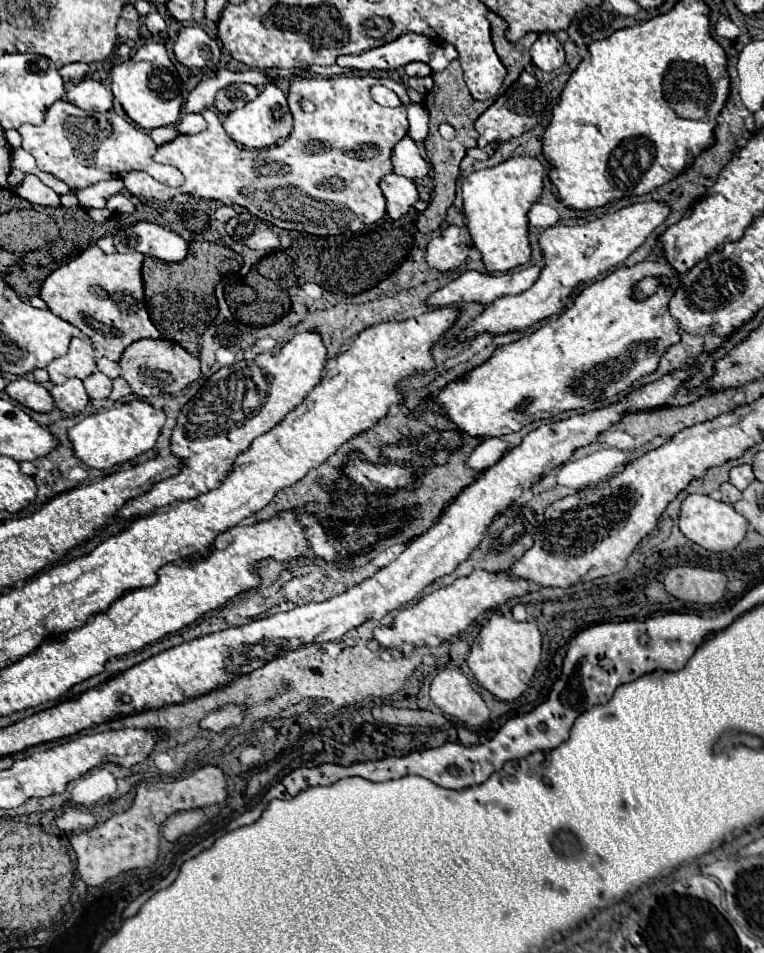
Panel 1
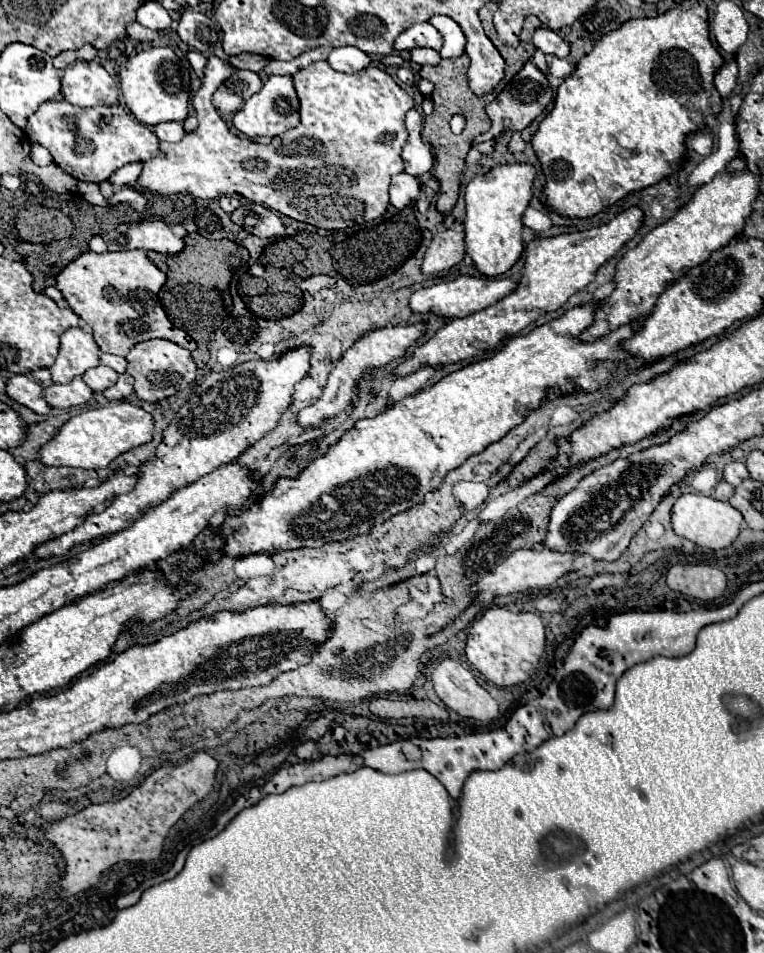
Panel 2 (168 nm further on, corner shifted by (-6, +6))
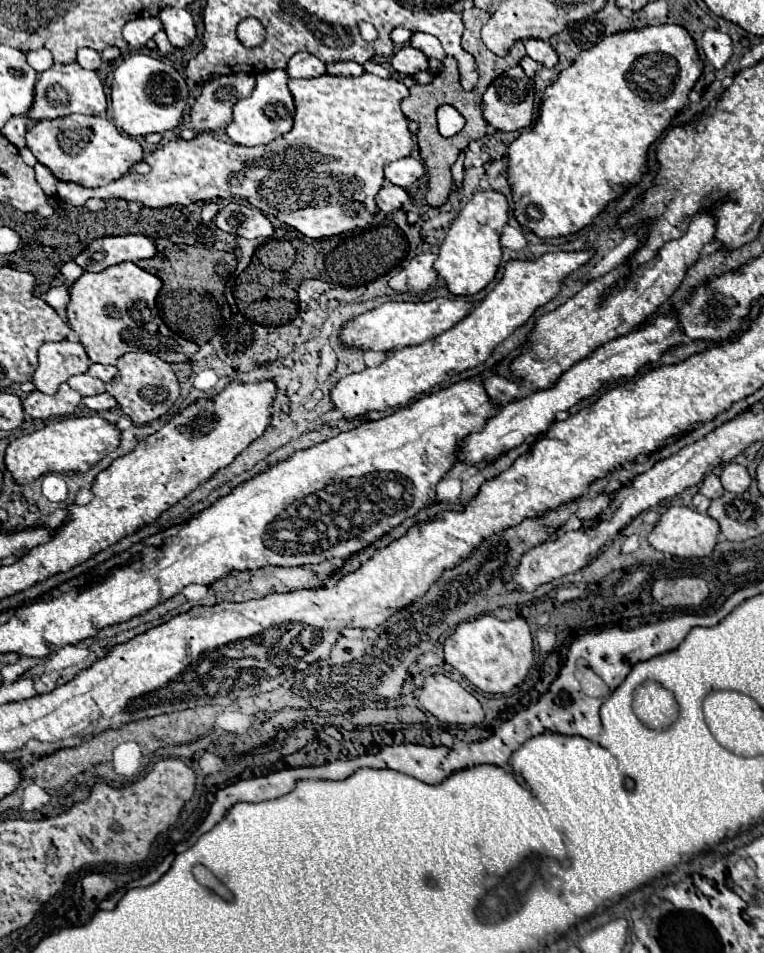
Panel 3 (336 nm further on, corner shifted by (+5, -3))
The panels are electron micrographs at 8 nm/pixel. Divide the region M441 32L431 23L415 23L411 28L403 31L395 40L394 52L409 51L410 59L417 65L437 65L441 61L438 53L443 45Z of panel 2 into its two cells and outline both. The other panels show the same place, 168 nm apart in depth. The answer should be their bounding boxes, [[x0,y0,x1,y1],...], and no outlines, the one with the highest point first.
[[394,23,443,52],[410,47,441,65]]

